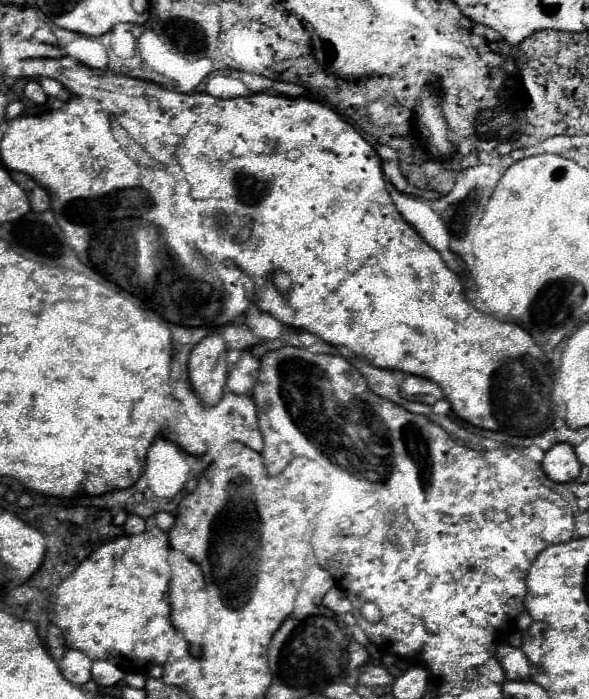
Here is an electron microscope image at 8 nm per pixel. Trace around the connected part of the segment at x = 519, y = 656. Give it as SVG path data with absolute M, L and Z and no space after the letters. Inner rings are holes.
M510 645L498 647L498 659L506 669L508 681L530 681L530 663L522 649L514 649Z

